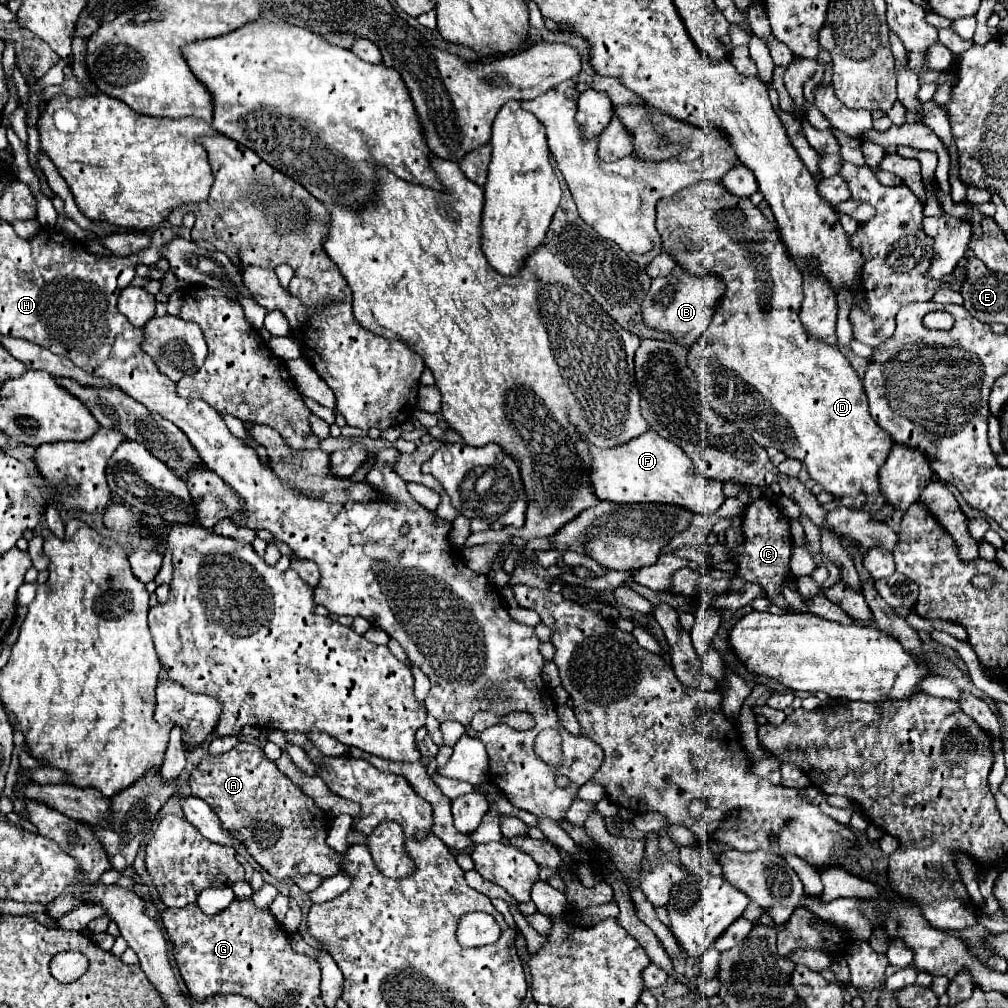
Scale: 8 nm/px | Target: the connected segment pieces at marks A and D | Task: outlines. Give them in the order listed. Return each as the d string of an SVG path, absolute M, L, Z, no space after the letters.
M241 742L225 754L203 756L199 766L191 774L191 794L205 800L211 810L217 812L223 828L229 830L237 840L241 840L255 862L263 866L271 876L279 880L295 878L297 874L319 874L321 878L329 878L341 870L343 854L327 844L331 816L321 810L313 802L313 798L309 798L291 778L287 778L277 768L277 762L269 760L259 746Z
M701 180L701 182L697 182L697 184L689 186L689 188L683 188L683 190L675 192L675 194L671 194L667 198L661 198L657 202L657 230L659 230L661 238L663 238L663 250L667 254L671 254L677 264L681 264L685 270L695 272L699 276L705 276L705 274L713 272L727 286L725 298L721 300L713 322L709 324L705 334L689 348L689 356L687 356L687 362L695 370L695 374L697 374L697 378L701 382L701 392L703 392L705 400L709 402L709 406L715 412L723 414L729 422L737 424L743 432L753 436L753 440L757 444L761 444L765 448L775 446L777 450L785 452L789 458L805 462L809 476L817 484L821 484L829 494L833 494L833 500L837 502L837 506L845 506L849 510L863 510L867 514L873 514L873 512L883 510L885 506L889 506L889 500L879 490L879 470L887 460L887 448L893 446L893 438L889 438L889 434L885 434L885 430L881 430L881 426L871 418L869 406L867 406L867 396L863 392L863 382L857 376L857 372L853 370L851 362L839 352L837 346L825 346L825 342L817 342L817 338L809 338L809 334L805 334L805 328L801 326L801 320L799 320L801 302L803 302L803 288L801 288L801 282L803 282L801 276L803 274L801 274L799 266L793 262L791 254L785 250L785 244L781 244L781 238L777 234L775 224L771 224L749 198L737 198L737 196L729 194L721 186L721 182Z

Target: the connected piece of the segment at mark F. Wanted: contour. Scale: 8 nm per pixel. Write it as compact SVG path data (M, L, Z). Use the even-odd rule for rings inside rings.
M647 430L645 434L613 448L589 448L591 454L591 488L599 500L617 504L625 502L661 502L679 504L697 514L713 514L725 500L723 482L703 478L691 458L671 440Z

